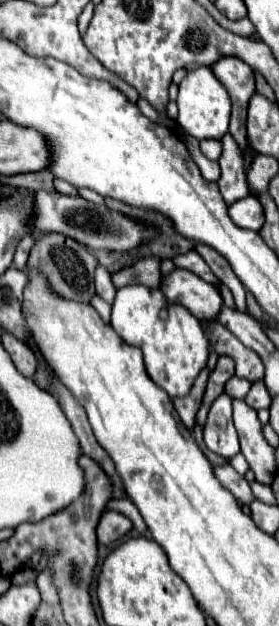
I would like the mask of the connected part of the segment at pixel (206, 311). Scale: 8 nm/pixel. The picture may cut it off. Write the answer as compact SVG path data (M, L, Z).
M175 268L171 276L163 276L161 290L165 292L165 298L169 298L169 302L183 304L199 320L213 320L223 308L223 296L215 288L215 284L205 282L191 270Z

